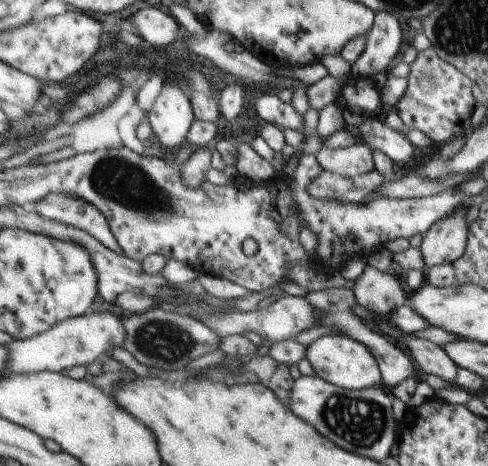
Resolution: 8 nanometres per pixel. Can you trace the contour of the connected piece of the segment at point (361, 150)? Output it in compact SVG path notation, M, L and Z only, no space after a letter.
M353 144L338 148L324 146L315 156L324 171L350 178L368 174L375 169L372 153L373 151L365 146Z

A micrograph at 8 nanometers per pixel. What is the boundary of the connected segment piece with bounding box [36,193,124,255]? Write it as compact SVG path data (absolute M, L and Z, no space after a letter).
M47 194L36 204L36 212L44 218L73 226L92 238L96 238L100 244L124 255L122 248L118 246L116 238L108 226L104 214L100 214L92 204L78 196L68 196L68 194Z

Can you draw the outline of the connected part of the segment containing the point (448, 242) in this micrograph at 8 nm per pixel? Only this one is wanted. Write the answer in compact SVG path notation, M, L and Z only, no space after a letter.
M460 206L454 214L434 223L422 238L420 252L426 268L452 264L466 252L468 240L466 210Z

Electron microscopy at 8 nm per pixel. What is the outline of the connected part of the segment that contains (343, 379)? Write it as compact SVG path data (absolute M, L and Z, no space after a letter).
M325 335L307 346L306 356L312 364L314 373L332 384L345 389L364 389L371 386L379 386L382 382L378 362L370 350L360 342L346 335Z

